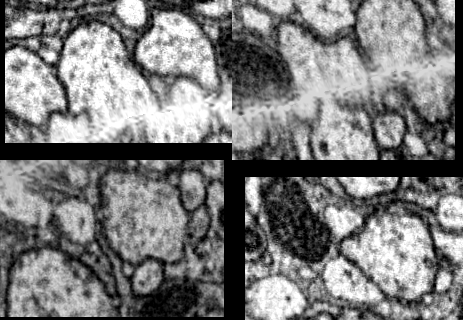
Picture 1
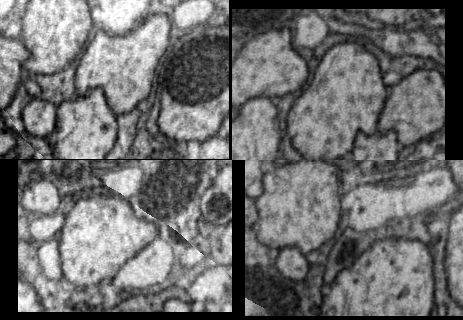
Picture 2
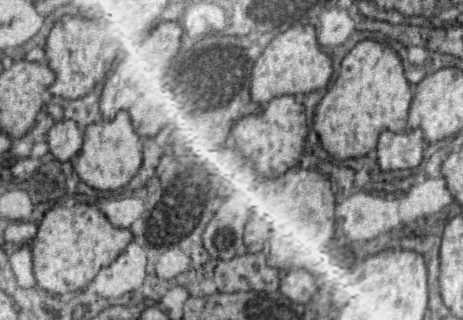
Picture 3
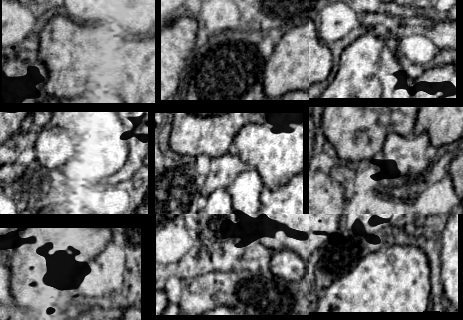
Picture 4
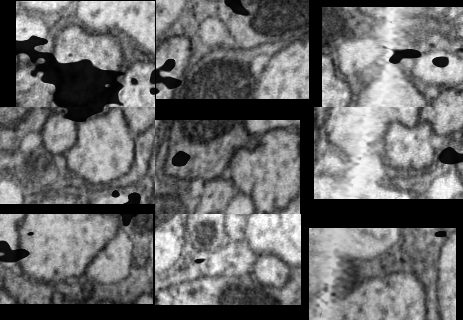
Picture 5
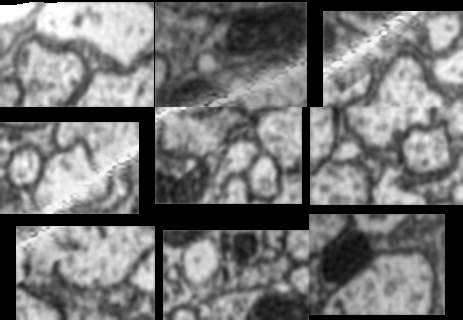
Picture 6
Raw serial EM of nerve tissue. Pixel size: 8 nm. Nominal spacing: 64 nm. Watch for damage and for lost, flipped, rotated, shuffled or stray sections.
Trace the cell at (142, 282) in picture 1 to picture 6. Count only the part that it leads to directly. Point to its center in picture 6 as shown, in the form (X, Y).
(305, 279)

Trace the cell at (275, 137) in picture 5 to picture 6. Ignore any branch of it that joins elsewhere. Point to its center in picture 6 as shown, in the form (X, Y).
(295, 134)

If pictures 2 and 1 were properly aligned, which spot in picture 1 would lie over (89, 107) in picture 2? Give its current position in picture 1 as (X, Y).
(337, 121)

